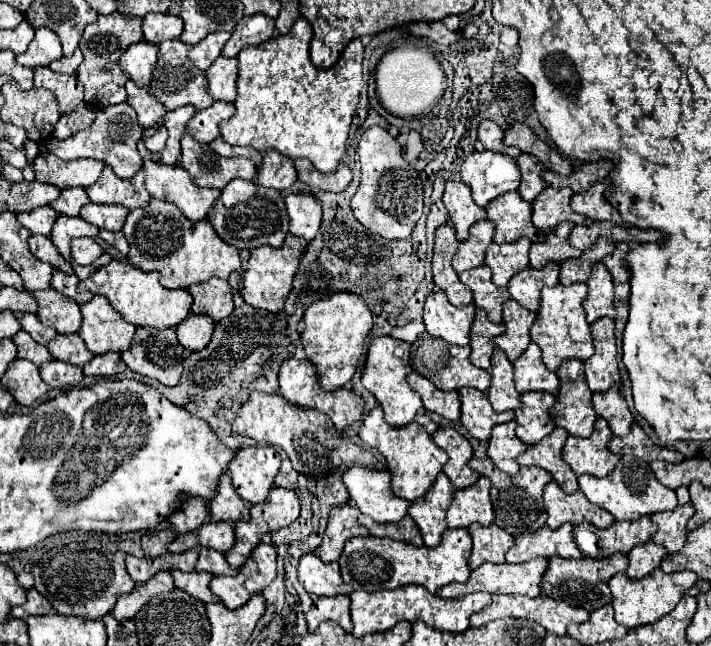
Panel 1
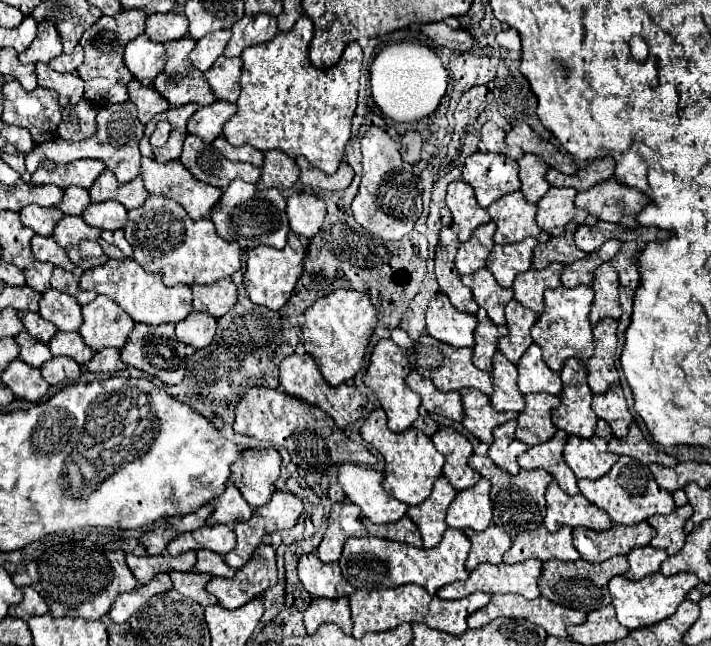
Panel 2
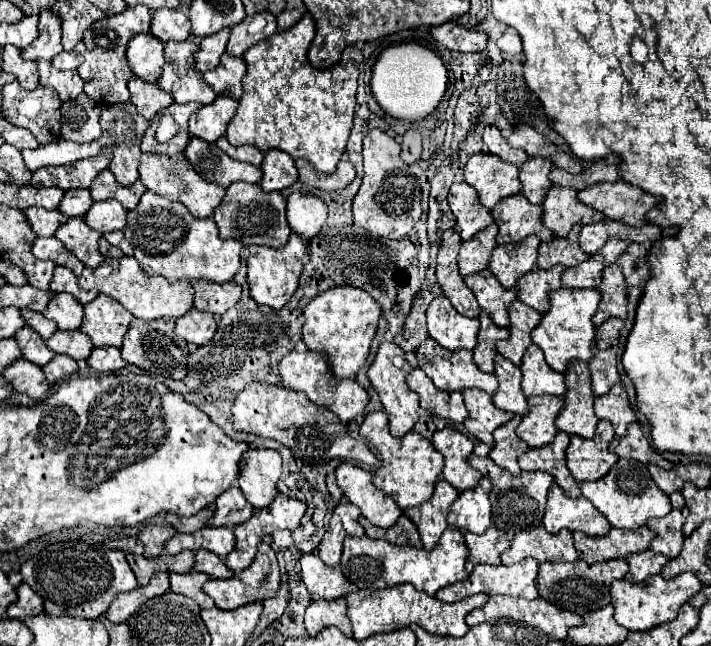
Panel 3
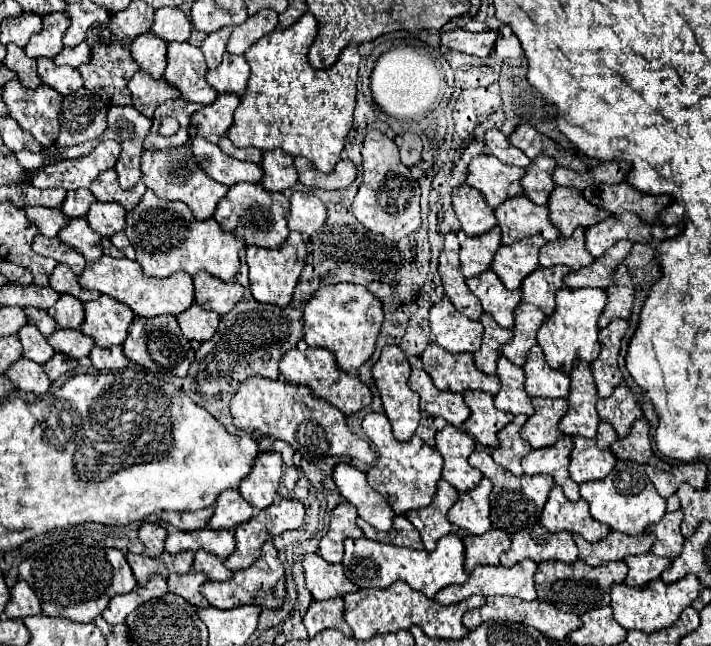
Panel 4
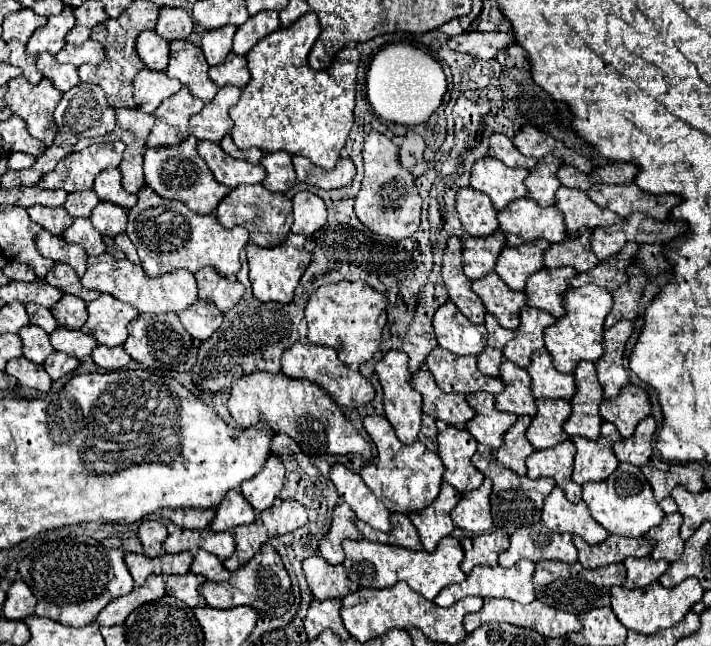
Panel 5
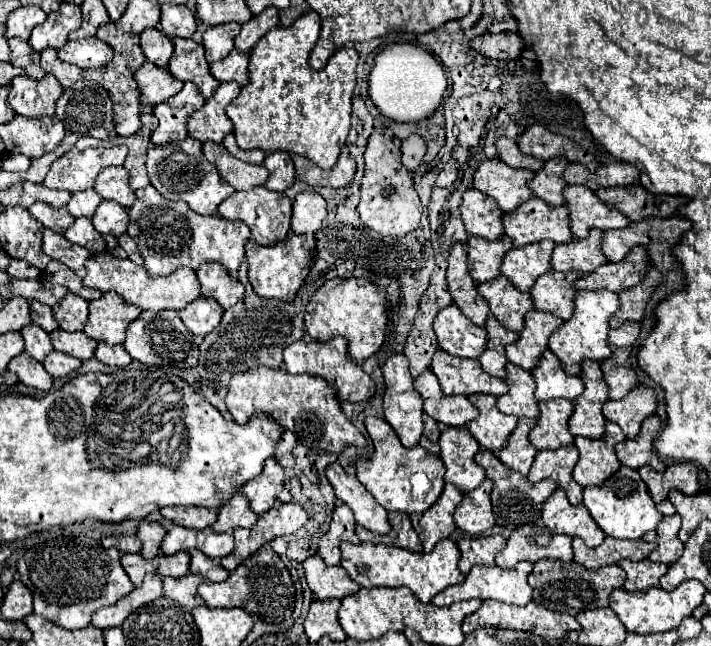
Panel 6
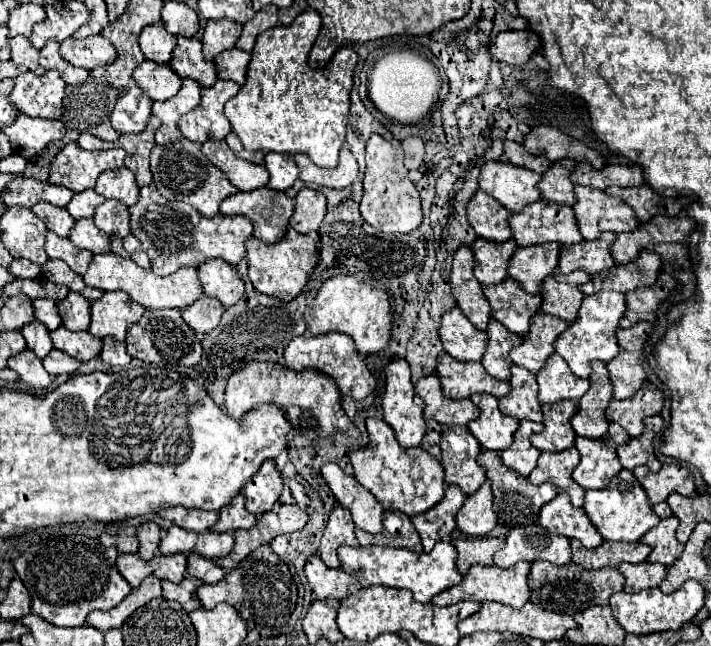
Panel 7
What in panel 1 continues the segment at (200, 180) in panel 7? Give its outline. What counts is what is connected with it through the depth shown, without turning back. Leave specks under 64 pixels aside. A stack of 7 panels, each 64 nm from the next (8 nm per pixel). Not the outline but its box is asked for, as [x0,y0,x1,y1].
[144,160,220,222]

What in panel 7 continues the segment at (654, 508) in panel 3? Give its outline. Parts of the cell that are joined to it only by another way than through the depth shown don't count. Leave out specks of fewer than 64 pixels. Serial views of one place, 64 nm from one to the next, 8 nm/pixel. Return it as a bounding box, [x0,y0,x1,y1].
[584,470,660,542]

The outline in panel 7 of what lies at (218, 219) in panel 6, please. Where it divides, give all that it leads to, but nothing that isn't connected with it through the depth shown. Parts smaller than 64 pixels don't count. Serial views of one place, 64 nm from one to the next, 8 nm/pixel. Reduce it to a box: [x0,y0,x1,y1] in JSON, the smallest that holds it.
[130,184,252,276]

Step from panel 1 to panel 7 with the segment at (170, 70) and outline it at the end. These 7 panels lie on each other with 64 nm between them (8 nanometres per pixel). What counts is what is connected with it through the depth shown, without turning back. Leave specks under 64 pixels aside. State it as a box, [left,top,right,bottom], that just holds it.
[170,36,218,88]

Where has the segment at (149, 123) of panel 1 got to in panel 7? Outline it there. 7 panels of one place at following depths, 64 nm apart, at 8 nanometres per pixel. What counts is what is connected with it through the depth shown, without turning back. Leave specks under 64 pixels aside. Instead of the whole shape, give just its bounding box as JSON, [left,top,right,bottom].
[132,60,182,100]

